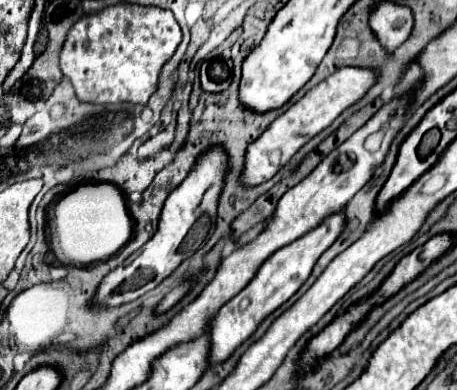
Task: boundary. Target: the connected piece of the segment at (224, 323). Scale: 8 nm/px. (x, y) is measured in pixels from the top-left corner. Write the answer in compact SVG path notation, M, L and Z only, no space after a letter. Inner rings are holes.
M338 210L336 214L330 214L328 218L324 218L324 222L320 222L314 230L310 230L308 234L304 234L302 238L294 240L292 244L276 250L256 272L256 276L252 278L252 282L238 292L232 300L228 300L216 314L214 322L212 322L212 332L210 332L210 342L212 342L212 350L210 350L210 364L216 362L224 362L256 328L258 324L270 314L274 312L278 306L282 306L292 294L298 292L298 288L308 280L308 276L312 274L314 264L318 262L318 258L328 250L328 246L332 246L332 242L336 242L336 238L342 234L346 224L346 212Z

